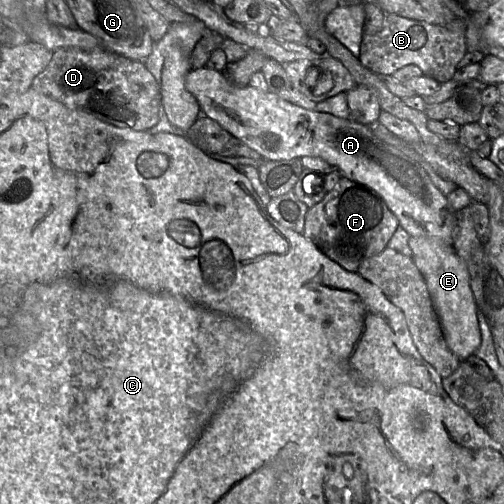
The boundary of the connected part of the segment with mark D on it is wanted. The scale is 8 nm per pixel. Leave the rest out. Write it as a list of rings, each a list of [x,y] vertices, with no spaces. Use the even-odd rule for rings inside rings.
[[[71,47],[55,50],[49,64],[32,81],[31,88],[103,122],[135,131],[147,131],[154,127],[162,114],[160,85],[147,70],[144,62],[131,60],[104,47],[89,51]]]

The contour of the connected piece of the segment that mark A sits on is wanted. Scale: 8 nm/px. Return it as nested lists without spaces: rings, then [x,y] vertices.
[[[207,67],[188,71],[185,87],[197,99],[201,115],[217,121],[264,159],[319,157],[342,176],[378,193],[410,236],[438,239],[452,246],[457,215],[449,208],[447,196],[433,184],[420,164],[376,137],[370,126],[305,109],[250,85],[237,86],[222,72]]]

